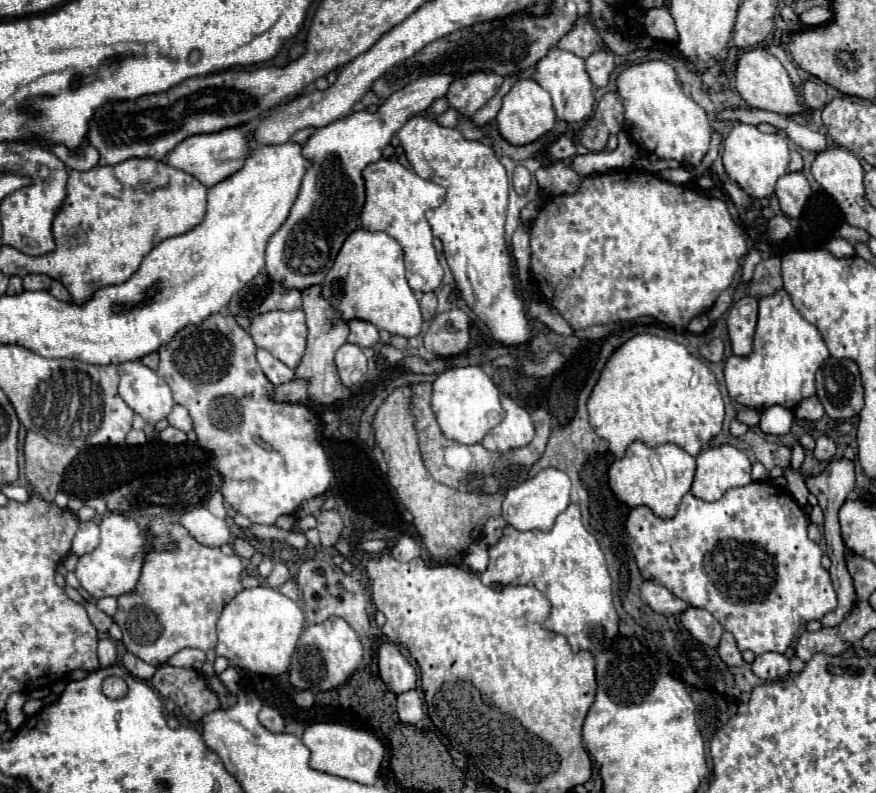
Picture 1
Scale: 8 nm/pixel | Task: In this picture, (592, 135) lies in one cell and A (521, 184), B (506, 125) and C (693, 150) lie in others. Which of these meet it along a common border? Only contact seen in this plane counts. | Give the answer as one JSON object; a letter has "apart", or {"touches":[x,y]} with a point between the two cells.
{"A":"apart","B":"apart","C":{"touches":[623,107]}}

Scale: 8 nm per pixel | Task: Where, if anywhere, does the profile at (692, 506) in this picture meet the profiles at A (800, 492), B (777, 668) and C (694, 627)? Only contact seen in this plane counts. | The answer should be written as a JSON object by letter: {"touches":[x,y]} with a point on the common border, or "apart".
{"A":{"touches":[794,498]},"B":{"touches":[770,651]},"C":{"touches":[711,615]}}

